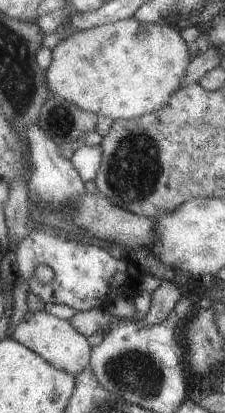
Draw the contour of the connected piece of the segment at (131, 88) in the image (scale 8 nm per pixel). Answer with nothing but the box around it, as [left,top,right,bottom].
[47,18,192,119]

